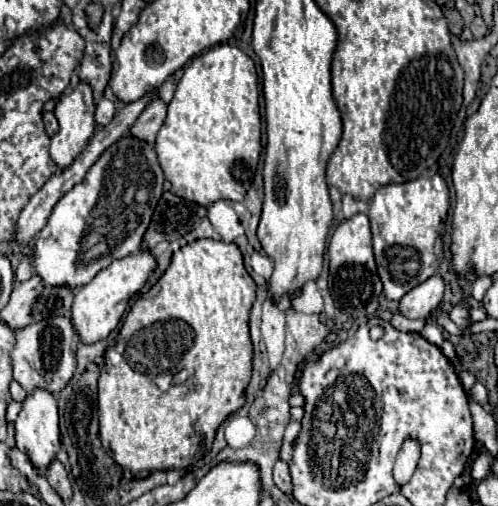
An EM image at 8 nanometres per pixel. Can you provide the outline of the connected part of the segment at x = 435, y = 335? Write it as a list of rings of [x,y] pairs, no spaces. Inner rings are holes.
[[[429,323],[423,327],[421,335],[423,335],[429,343],[433,343],[433,345],[437,345],[437,347],[445,341],[445,339],[443,339],[443,335],[441,335],[441,329],[439,329],[437,325],[429,325]]]

